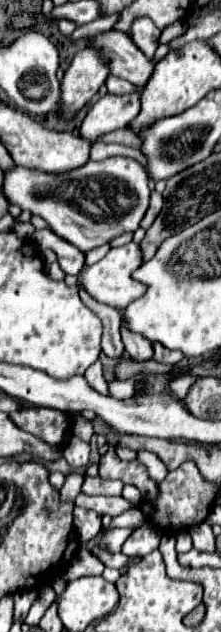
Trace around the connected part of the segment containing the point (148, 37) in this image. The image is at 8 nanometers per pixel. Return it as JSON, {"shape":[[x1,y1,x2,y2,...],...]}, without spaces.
{"shape":[[136,19,130,27,130,39,144,51,148,59,152,59,158,47,158,37,160,37,160,31,158,27,154,27,152,19]]}

